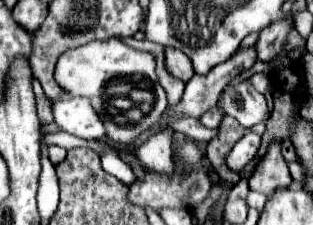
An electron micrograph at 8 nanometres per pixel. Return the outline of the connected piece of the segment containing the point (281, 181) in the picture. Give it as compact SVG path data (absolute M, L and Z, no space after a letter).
M272 144L268 154L258 162L254 174L248 180L250 190L260 192L264 196L272 196L276 190L288 188L292 184L292 176L288 172L288 164L280 154L280 146Z

